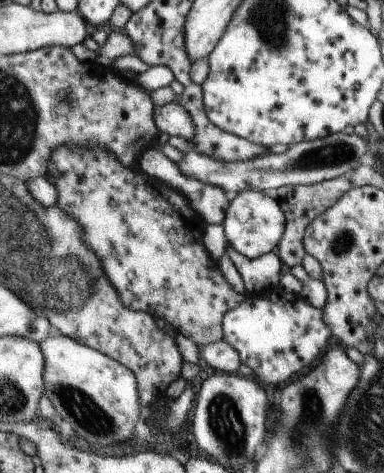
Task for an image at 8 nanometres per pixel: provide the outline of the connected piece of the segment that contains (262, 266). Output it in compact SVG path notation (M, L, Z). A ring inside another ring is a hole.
M227 245L226 252L234 262L243 284L245 293L259 292L279 285L279 278L286 270L281 259L273 252L250 259Z

